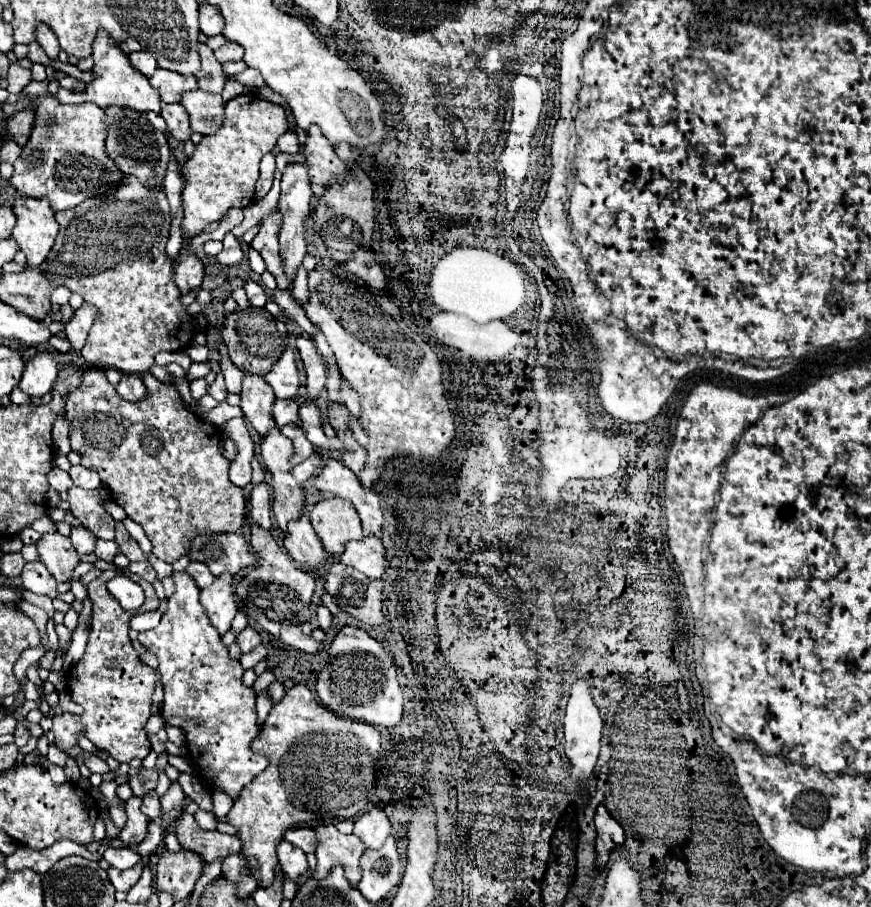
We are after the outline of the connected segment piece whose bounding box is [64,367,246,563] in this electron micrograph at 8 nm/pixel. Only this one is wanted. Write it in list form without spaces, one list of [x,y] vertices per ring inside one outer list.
[[[90,367],[84,371],[82,385],[68,395],[64,415],[72,425],[70,443],[74,451],[80,451],[82,465],[94,469],[102,483],[110,485],[112,499],[130,519],[142,525],[154,545],[152,553],[166,563],[174,563],[188,553],[192,537],[204,533],[238,533],[246,523],[246,497],[228,479],[228,461],[218,451],[220,429],[196,417],[182,403],[174,385],[164,385],[148,372],[143,376],[147,397],[128,403],[120,399],[102,369]]]

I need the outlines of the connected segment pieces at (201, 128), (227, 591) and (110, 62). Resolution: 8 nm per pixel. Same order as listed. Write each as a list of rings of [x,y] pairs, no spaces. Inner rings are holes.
[[[202,89],[184,93],[182,105],[190,113],[192,131],[200,135],[216,133],[216,127],[224,123],[224,99],[218,93],[208,93]]]
[[[222,573],[220,577],[216,577],[216,581],[210,587],[202,589],[200,593],[200,601],[208,613],[210,625],[214,625],[220,635],[224,635],[230,629],[232,619],[238,611],[232,583],[234,577],[230,573]]]
[[[100,31],[96,33],[96,41],[94,41],[94,79],[92,83],[86,85],[84,93],[71,92],[60,87],[58,90],[58,99],[64,104],[80,104],[83,102],[92,102],[100,105],[102,109],[106,109],[108,105],[118,105],[118,107],[130,107],[136,109],[140,113],[160,113],[160,93],[150,85],[148,77],[144,77],[138,69],[134,69],[128,61],[128,53],[124,53],[120,47],[116,47],[116,43],[112,41],[108,31]]]

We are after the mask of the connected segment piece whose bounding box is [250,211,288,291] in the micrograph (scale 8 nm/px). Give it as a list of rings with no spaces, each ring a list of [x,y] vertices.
[[[274,211],[266,219],[262,219],[260,233],[254,237],[250,247],[262,255],[262,259],[266,263],[266,271],[274,275],[278,289],[288,291],[288,279],[284,277],[284,263],[280,261],[280,245],[278,245],[280,225],[282,225],[282,217],[278,211]]]

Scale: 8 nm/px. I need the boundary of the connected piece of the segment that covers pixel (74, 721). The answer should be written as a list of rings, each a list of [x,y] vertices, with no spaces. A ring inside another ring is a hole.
[[[114,569],[104,571],[100,577],[96,577],[88,585],[88,595],[94,601],[92,607],[92,621],[90,621],[90,639],[86,645],[84,657],[72,667],[72,671],[66,677],[68,691],[72,701],[82,705],[84,713],[80,717],[62,713],[54,717],[54,743],[58,749],[68,749],[78,743],[78,735],[84,731],[84,735],[100,749],[108,751],[118,763],[130,763],[132,759],[144,759],[150,753],[150,741],[144,733],[144,723],[152,715],[152,693],[156,689],[156,673],[148,665],[140,663],[138,653],[134,651],[128,629],[130,619],[134,615],[140,615],[140,611],[124,611],[120,603],[114,599],[114,595],[108,593],[106,583],[116,577],[126,575],[132,577],[134,583],[138,583],[144,589],[144,603],[142,613],[154,611],[160,605],[160,599],[150,583],[146,583],[142,577],[130,573],[128,569]]]

